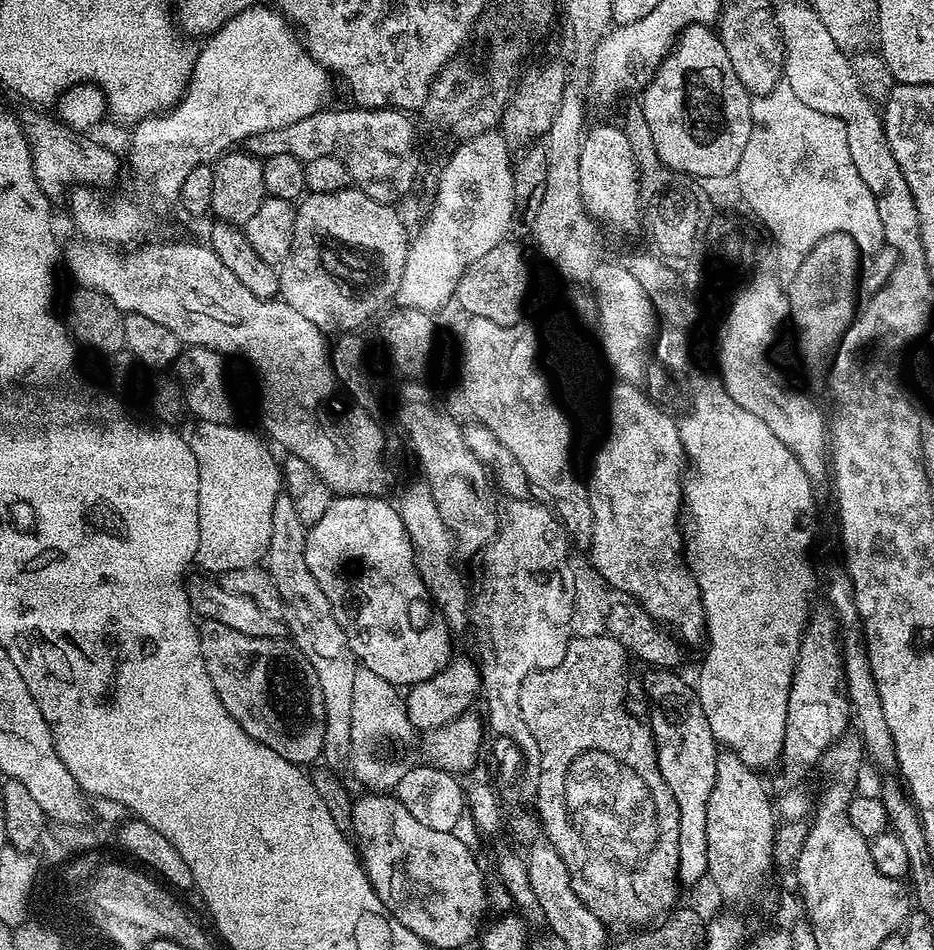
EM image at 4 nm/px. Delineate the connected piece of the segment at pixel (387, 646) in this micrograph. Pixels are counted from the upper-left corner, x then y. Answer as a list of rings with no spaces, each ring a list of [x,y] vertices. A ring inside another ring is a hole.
[[[340,496],[333,499],[332,505],[326,510],[326,514],[322,514],[322,518],[318,518],[318,522],[307,529],[305,560],[311,574],[318,580],[318,585],[321,586],[323,593],[330,600],[333,612],[341,624],[342,630],[345,631],[345,636],[357,661],[363,667],[369,668],[395,686],[402,686],[402,684],[404,684],[403,686],[411,686],[421,684],[424,680],[438,674],[443,668],[448,667],[454,656],[454,653],[452,653],[452,639],[454,639],[454,636],[448,627],[448,623],[436,611],[431,599],[424,591],[424,584],[420,580],[420,573],[416,571],[414,563],[412,542],[408,538],[407,530],[404,529],[404,523],[399,511],[393,505],[391,508],[386,501],[387,499],[375,496]]]

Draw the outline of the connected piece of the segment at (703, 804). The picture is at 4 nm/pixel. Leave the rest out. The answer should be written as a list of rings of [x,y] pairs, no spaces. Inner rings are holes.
[[[652,671],[648,676],[648,696],[656,703],[650,719],[652,736],[656,739],[656,761],[662,778],[678,802],[680,815],[677,874],[681,885],[696,886],[707,874],[706,810],[715,785],[718,741],[710,730],[697,689],[683,684],[675,671]]]

